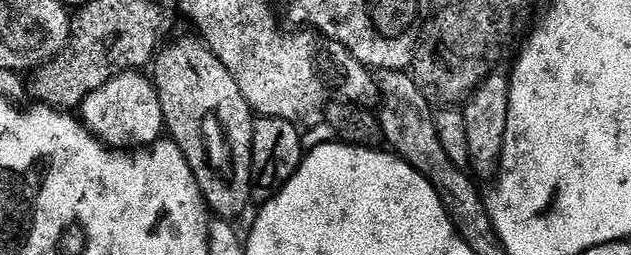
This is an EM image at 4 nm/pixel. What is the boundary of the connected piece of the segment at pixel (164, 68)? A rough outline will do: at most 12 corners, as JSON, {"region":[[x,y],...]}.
{"region":[[203,40],[150,76],[209,210],[252,195],[254,114]]}

